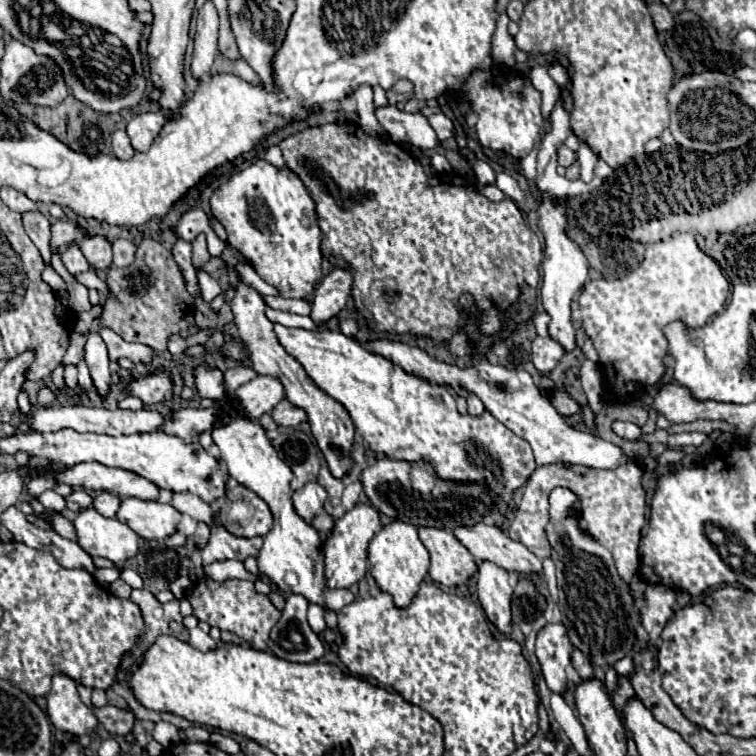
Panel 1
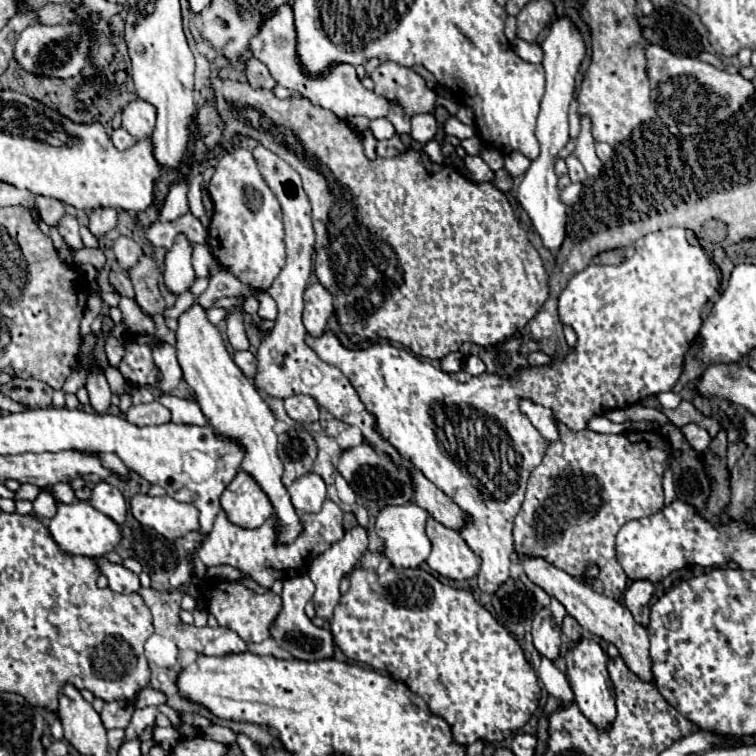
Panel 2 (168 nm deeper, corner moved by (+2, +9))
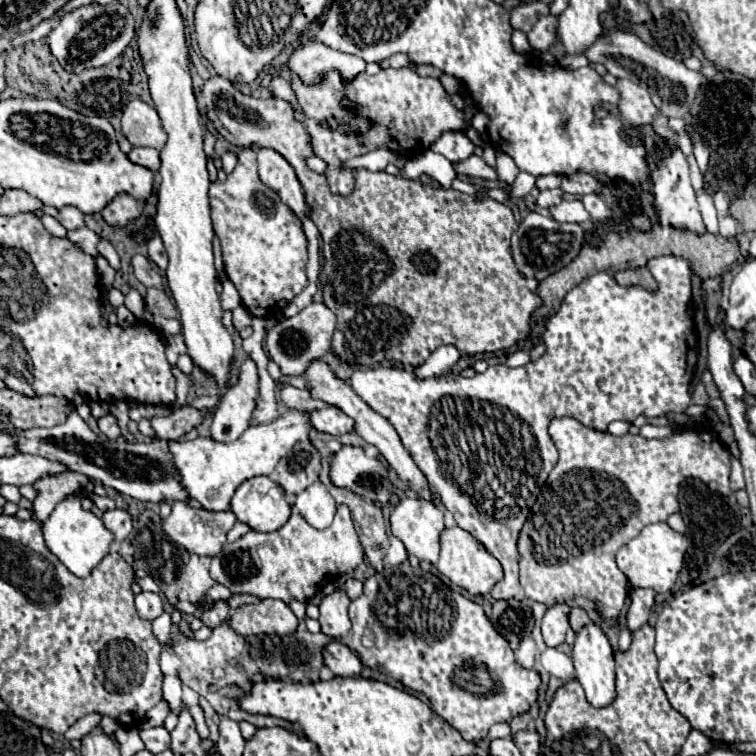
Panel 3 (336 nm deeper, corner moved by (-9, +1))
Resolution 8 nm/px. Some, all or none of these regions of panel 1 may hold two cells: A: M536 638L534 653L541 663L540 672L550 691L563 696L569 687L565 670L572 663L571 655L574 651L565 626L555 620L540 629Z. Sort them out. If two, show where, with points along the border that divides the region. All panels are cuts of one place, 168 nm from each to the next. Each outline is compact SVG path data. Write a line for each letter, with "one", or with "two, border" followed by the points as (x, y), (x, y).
A: one

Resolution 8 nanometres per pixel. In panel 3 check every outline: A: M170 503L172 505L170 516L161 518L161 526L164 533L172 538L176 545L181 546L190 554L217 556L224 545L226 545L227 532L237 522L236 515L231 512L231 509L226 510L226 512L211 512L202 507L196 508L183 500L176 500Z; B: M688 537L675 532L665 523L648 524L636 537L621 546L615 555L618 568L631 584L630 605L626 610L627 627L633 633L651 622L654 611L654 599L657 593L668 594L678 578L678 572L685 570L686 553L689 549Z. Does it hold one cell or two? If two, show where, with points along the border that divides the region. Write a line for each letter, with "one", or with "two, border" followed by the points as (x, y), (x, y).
A: one
B: two, border (631, 587), (651, 587), (657, 592)

